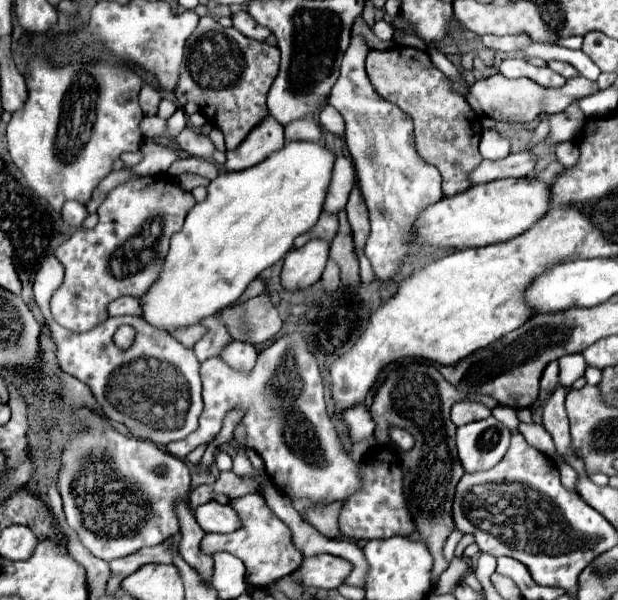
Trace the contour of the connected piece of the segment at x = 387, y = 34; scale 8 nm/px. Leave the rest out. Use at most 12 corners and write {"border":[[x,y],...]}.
{"border":[[384,19],[370,29],[378,39],[392,39],[392,25]]}

